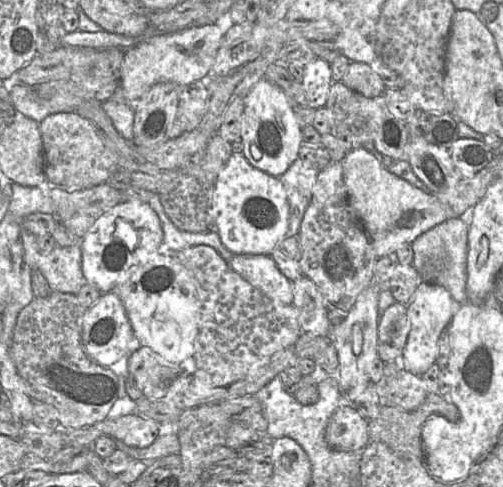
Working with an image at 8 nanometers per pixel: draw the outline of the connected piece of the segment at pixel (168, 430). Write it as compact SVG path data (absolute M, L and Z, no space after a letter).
M163 421L159 423L159 436L148 447L130 447L120 441L117 441L116 445L117 449L124 451L136 461L155 461L169 455L179 455L180 443L176 421Z

